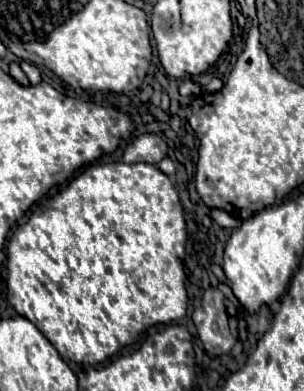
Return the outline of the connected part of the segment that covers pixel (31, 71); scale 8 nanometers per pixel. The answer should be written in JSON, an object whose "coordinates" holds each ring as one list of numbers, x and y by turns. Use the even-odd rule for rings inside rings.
{"coordinates":[[22,61,22,63,20,63,20,67,24,71,32,85,38,84,42,81,39,70,33,64]]}

